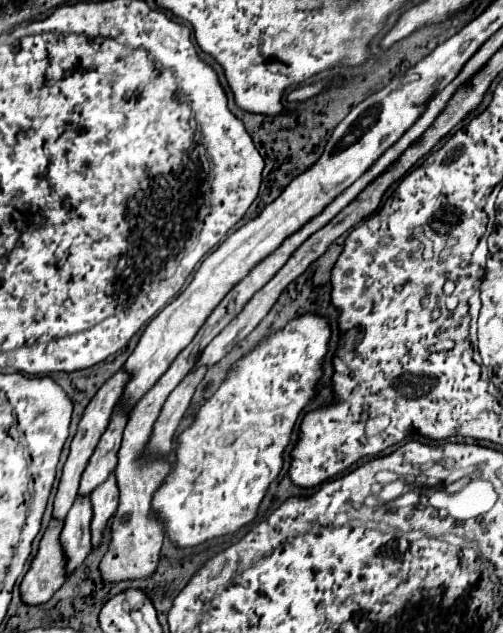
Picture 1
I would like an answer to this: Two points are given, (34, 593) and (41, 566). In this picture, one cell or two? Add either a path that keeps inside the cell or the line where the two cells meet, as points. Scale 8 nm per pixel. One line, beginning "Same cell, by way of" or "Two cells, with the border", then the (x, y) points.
Same cell, by way of (34, 578)

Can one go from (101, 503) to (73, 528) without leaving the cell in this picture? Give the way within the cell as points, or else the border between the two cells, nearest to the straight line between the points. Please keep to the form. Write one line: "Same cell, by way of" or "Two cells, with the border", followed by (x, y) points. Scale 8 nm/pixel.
Two cells, with the border (89, 497), (92, 506), (92, 520), (90, 523), (90, 533), (93, 547)

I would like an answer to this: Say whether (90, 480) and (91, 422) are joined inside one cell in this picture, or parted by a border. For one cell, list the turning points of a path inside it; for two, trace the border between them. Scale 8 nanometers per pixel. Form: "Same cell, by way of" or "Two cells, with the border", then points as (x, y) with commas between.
Two cells, with the border (78, 497), (82, 473), (86, 470), (88, 461), (94, 454), (100, 437), (108, 428), (114, 411)

